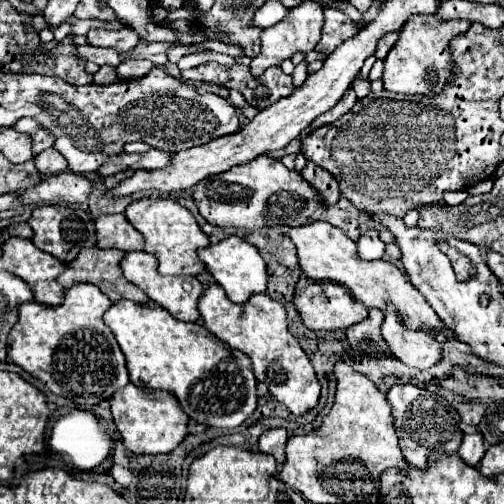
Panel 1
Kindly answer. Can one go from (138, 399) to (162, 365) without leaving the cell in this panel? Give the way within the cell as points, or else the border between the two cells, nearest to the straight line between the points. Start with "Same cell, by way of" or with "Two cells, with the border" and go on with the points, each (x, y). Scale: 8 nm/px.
Two cells, with the border (130, 382), (133, 382), (140, 388), (171, 392), (176, 396), (182, 410), (189, 416), (189, 419)

